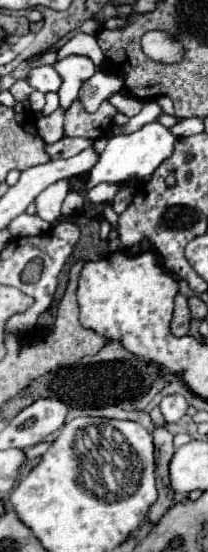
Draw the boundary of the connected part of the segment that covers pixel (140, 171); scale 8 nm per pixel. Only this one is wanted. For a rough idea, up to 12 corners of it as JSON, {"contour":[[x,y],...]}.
{"contour":[[158,122],[110,138],[82,194],[150,178],[176,138]]}

